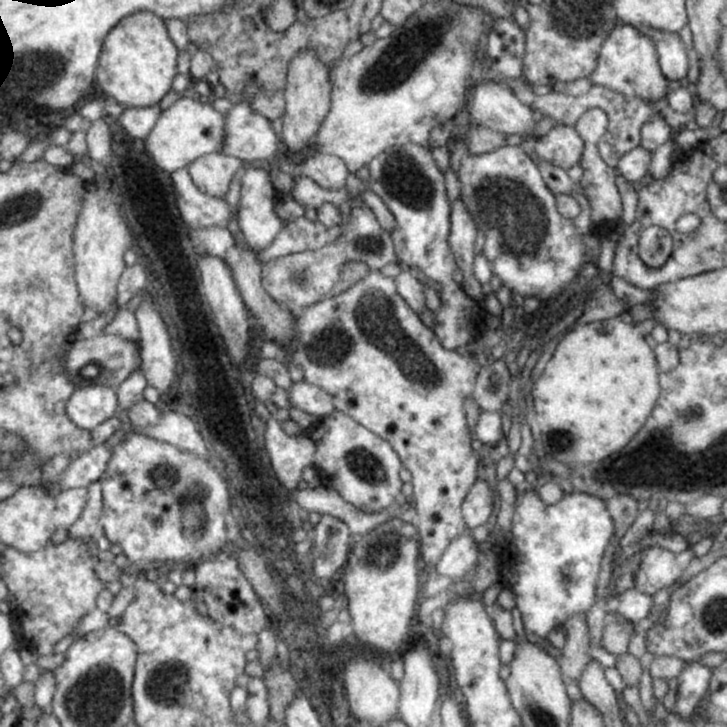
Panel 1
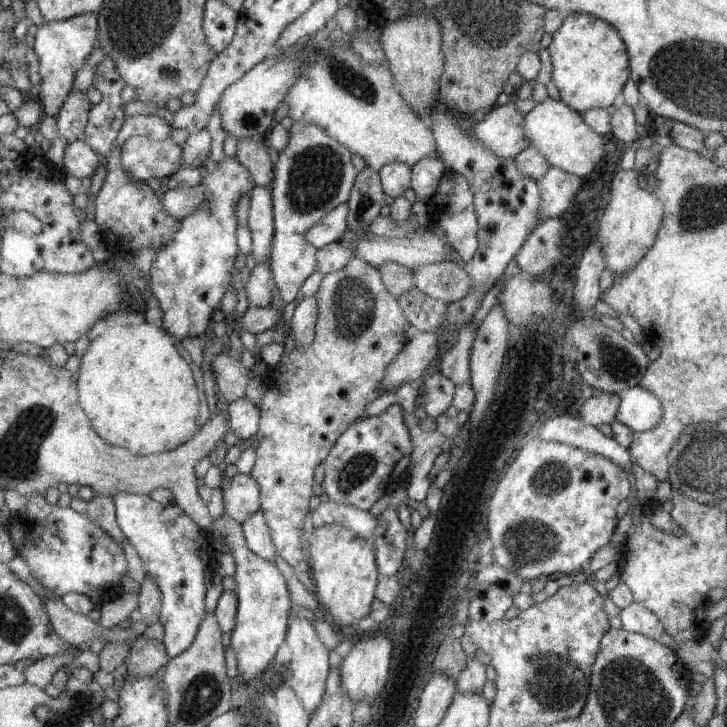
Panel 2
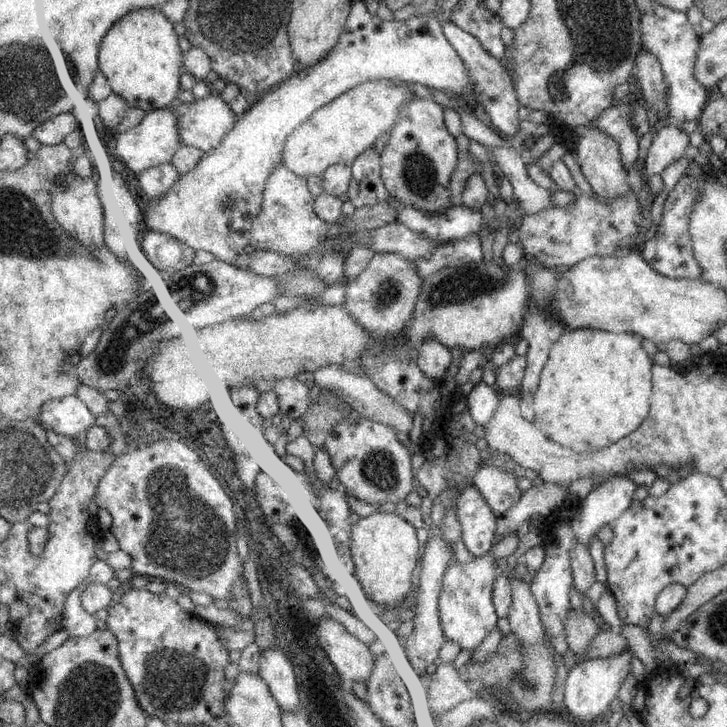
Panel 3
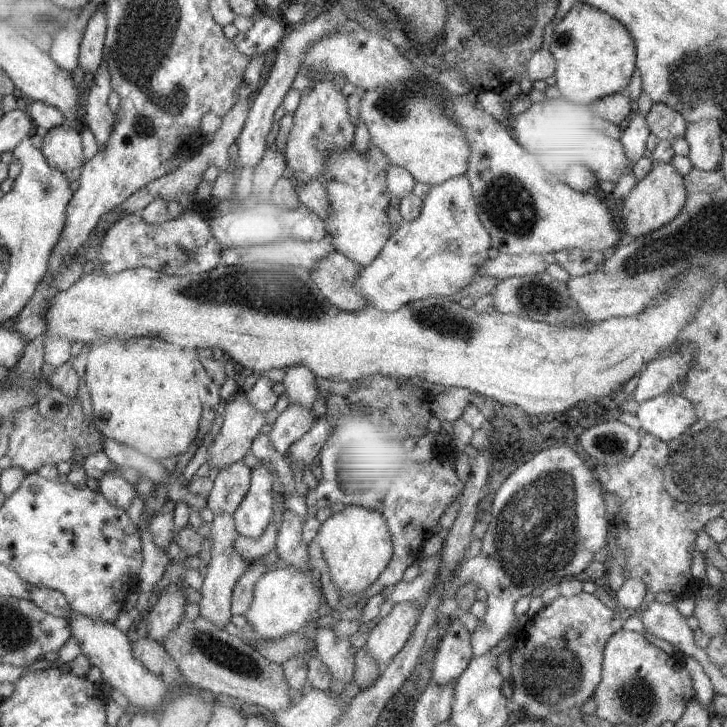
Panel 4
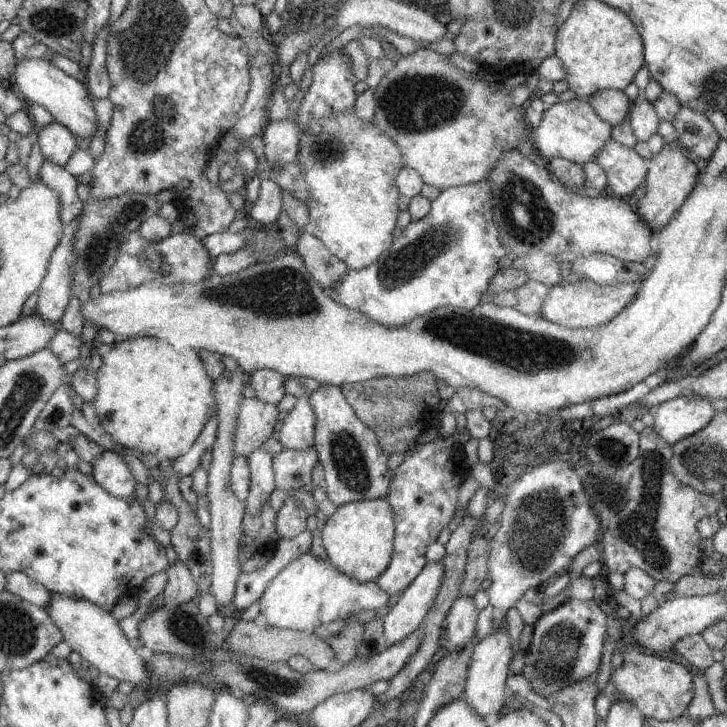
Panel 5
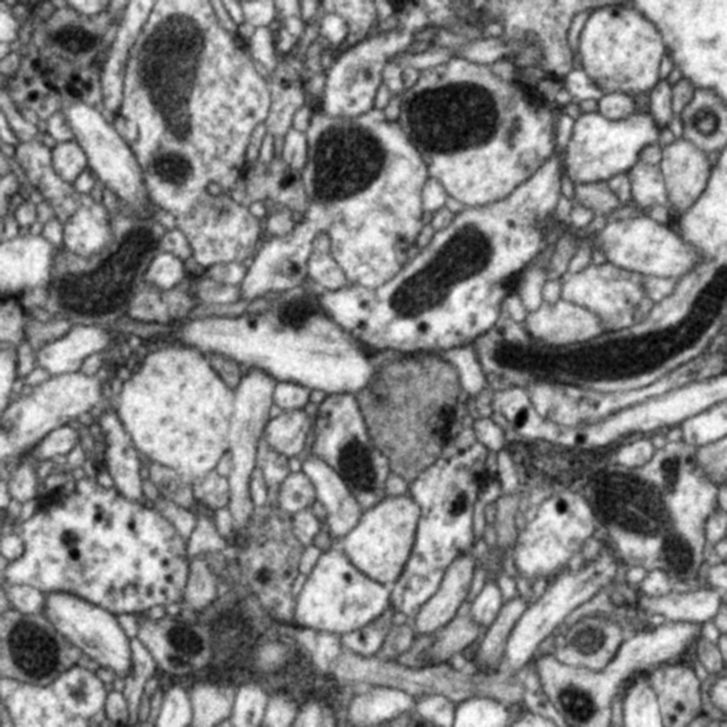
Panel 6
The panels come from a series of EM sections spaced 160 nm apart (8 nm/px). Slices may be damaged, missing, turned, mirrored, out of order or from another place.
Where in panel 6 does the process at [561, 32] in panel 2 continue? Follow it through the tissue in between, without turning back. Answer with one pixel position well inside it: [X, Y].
[621, 52]

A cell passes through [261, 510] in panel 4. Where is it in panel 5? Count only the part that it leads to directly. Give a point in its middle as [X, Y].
[259, 461]

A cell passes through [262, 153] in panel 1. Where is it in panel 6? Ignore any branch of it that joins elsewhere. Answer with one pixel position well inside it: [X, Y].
[599, 148]

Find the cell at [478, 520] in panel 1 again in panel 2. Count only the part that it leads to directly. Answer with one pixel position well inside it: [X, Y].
[241, 498]

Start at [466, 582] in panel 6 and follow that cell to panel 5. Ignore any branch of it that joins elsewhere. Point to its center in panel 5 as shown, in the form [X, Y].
[416, 600]

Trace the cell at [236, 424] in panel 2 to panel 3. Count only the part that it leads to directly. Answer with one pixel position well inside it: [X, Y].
[483, 400]

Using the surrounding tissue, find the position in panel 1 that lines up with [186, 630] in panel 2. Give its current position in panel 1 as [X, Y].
[540, 630]

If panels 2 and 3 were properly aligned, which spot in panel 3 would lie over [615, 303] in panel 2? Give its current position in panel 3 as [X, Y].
[106, 305]

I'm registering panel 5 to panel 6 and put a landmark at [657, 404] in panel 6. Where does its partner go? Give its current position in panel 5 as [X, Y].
[640, 392]

